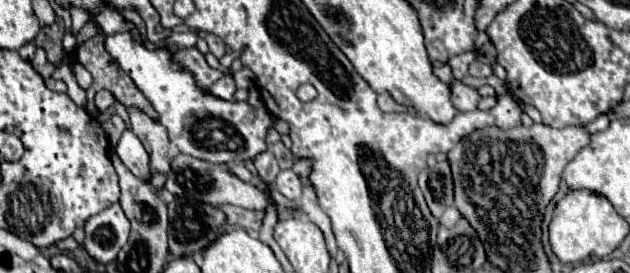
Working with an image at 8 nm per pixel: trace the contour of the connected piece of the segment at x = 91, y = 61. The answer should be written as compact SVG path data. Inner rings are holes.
M93 36L83 46L77 46L77 62L81 62L93 76L95 92L109 90L123 106L139 106L141 110L147 110L151 118L155 118L155 110L151 110L151 104L143 94L139 94L139 88L111 62L111 56L107 50L103 50L103 38Z

